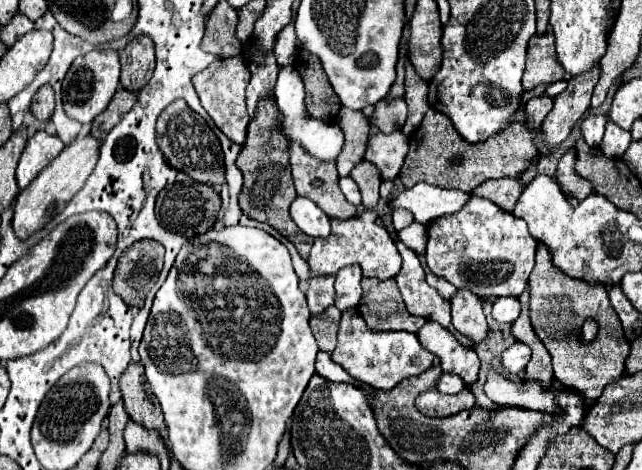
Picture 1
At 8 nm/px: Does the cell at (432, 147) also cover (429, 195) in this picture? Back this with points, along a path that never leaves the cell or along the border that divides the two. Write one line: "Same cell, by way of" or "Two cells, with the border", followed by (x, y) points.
Two cells, with the border (406, 189), (412, 188), (418, 183), (427, 183), (444, 189), (459, 189), (469, 194)

